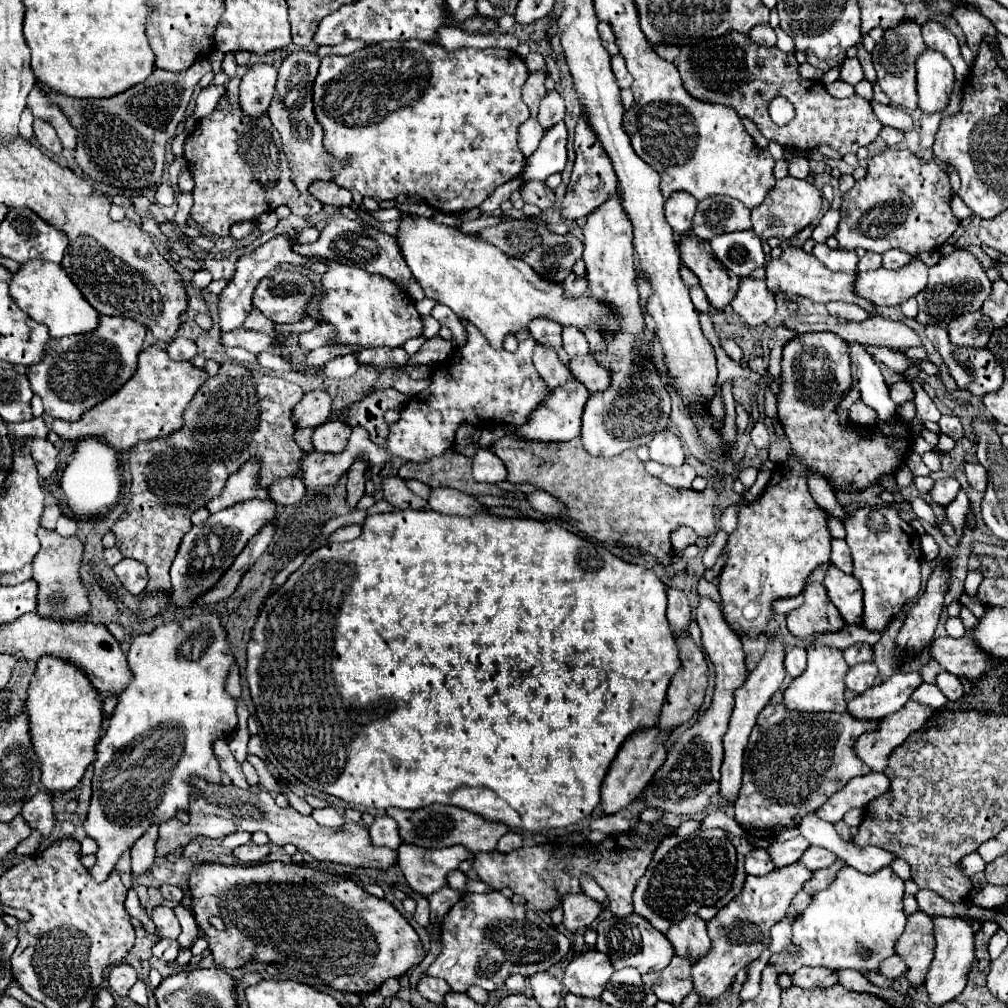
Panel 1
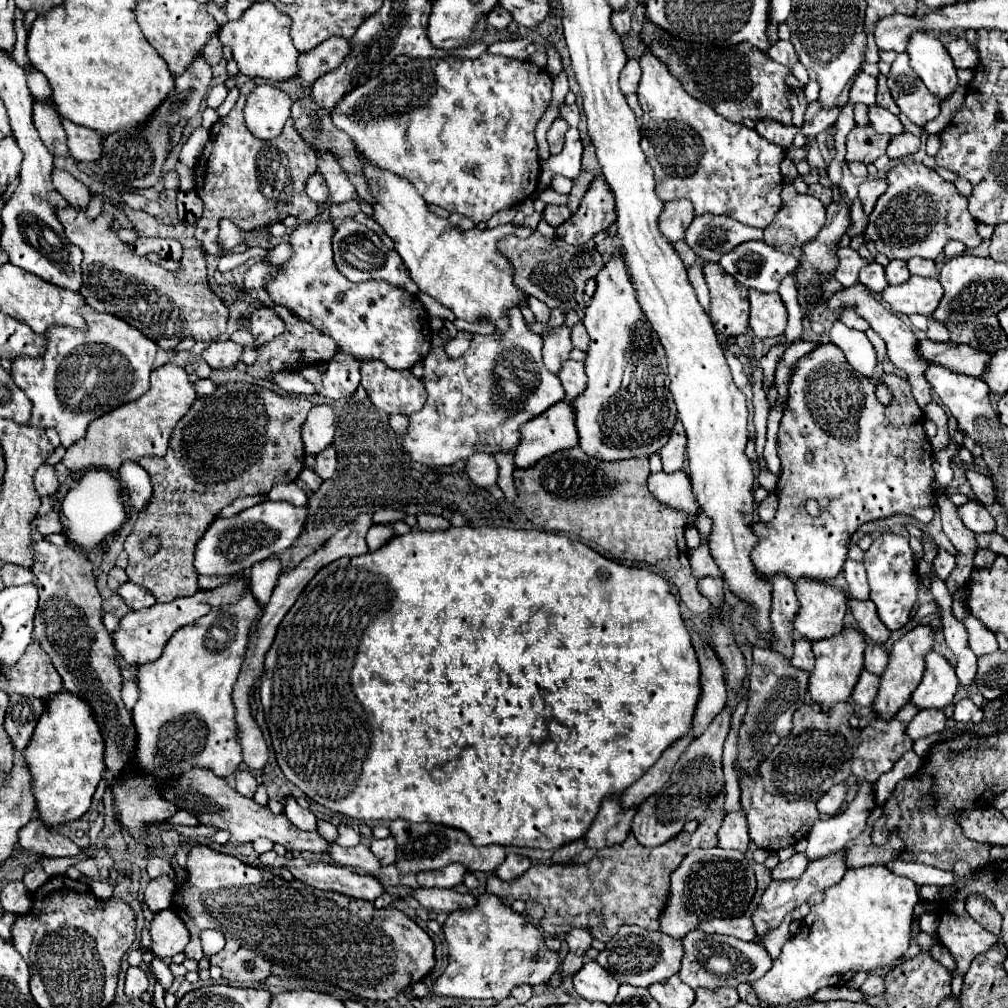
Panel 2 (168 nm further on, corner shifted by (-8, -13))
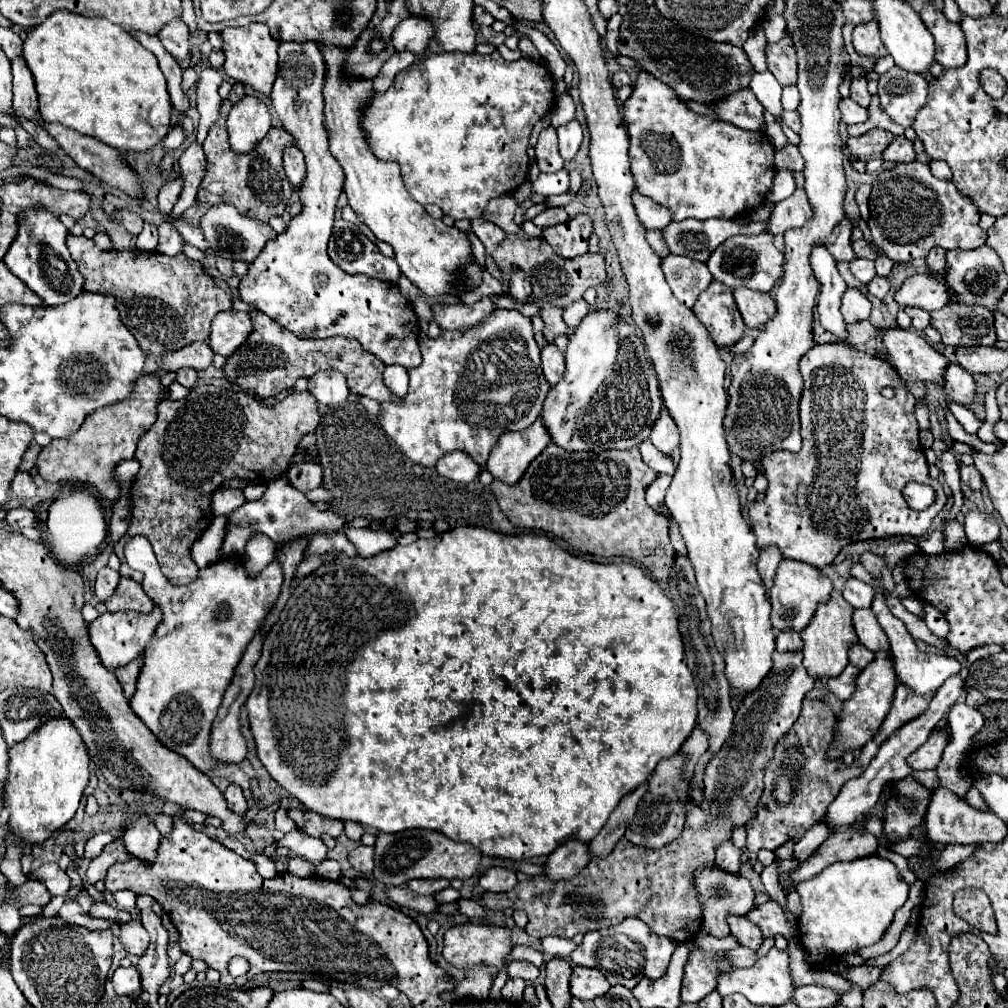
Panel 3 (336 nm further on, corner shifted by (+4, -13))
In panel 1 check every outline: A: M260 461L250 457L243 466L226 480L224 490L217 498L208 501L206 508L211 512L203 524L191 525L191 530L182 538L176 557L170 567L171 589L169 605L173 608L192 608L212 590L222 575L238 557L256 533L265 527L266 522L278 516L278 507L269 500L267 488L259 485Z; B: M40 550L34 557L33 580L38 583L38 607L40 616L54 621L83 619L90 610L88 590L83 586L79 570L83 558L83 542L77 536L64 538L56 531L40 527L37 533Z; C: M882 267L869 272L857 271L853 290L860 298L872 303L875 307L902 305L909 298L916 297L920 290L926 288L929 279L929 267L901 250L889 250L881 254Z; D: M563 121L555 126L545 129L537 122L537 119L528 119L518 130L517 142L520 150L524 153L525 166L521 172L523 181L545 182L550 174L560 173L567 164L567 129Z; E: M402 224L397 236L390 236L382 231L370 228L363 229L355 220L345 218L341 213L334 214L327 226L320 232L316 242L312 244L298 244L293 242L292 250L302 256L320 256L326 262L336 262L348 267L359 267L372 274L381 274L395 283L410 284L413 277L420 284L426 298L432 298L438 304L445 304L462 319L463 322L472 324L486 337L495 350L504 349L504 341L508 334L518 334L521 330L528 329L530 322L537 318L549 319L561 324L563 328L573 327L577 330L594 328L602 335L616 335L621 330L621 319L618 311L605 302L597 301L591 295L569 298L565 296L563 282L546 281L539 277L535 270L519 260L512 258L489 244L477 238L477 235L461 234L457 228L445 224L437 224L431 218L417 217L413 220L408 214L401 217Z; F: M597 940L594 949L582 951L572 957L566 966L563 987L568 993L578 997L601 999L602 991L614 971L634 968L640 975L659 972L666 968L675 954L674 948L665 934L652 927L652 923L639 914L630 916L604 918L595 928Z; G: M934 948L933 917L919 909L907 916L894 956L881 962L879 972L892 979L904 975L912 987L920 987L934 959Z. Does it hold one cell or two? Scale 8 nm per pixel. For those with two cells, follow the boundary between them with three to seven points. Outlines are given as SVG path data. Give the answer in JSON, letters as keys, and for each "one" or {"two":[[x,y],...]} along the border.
{"A":{"two":[[268,499],[250,498],[211,514]]},"B":"one","C":{"two":[[913,257],[898,269],[882,267]]},"D":{"two":[[545,129],[542,132],[536,149],[525,158]]},"E":{"two":[[397,236],[397,244],[407,267],[413,274]]},"F":{"two":[[594,949],[601,951],[609,959],[615,970]]},"G":{"two":[[895,953],[905,962],[904,975]]}}

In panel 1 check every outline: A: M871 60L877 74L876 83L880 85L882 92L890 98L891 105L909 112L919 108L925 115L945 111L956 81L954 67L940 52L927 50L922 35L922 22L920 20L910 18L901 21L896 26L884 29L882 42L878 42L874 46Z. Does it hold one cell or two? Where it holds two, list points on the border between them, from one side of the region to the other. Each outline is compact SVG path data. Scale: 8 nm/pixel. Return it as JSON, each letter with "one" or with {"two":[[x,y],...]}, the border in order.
{"A":{"two":[[926,48],[915,62],[916,103],[918,107]]}}

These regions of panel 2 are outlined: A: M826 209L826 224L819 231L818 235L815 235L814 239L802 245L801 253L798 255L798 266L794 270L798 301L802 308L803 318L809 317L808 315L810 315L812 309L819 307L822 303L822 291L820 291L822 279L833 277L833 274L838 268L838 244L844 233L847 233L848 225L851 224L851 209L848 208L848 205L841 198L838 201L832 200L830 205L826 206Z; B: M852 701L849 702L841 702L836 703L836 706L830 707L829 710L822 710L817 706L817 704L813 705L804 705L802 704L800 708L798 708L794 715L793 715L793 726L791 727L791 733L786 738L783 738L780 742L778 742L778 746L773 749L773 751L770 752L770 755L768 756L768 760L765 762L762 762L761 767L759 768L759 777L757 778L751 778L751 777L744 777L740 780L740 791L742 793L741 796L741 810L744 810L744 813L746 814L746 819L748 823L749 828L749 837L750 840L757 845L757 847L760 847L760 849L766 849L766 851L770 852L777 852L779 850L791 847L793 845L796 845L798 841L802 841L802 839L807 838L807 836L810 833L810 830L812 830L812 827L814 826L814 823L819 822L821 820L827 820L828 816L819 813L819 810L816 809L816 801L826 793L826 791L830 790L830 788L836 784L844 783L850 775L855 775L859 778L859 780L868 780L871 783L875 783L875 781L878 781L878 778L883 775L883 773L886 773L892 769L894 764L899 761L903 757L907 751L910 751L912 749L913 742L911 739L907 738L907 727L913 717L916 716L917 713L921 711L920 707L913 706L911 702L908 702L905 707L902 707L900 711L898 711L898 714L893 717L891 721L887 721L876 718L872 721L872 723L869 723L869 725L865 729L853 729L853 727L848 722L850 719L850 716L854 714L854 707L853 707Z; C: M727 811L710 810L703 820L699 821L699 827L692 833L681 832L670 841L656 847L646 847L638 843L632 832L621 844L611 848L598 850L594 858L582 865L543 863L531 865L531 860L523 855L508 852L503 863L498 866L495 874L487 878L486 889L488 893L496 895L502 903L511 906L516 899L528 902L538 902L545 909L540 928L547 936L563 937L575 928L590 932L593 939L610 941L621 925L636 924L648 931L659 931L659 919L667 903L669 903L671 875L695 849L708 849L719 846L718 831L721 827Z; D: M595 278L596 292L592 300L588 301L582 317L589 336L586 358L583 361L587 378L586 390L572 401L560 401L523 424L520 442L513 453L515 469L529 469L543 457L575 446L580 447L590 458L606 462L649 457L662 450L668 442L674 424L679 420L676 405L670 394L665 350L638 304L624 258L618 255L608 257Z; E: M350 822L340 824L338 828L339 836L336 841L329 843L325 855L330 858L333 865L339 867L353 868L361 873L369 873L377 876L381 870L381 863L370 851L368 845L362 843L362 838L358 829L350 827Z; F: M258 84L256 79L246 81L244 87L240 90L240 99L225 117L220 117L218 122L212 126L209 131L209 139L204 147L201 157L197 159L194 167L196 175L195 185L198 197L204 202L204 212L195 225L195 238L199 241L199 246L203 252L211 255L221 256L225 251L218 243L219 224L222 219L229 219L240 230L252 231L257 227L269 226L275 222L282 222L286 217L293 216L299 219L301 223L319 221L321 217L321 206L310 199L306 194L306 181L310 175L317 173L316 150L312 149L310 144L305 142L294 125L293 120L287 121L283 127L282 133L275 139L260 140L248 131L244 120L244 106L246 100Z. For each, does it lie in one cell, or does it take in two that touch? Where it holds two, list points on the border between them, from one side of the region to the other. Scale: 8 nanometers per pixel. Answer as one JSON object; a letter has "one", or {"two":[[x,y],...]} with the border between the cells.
{"A":"one","B":"one","C":{"two":[[531,866],[520,876],[508,881],[501,880],[495,873]]},"D":{"two":[[569,401],[573,410],[577,445]]},"E":{"two":[[360,841],[354,846],[342,846],[334,842]]},"F":"one"}

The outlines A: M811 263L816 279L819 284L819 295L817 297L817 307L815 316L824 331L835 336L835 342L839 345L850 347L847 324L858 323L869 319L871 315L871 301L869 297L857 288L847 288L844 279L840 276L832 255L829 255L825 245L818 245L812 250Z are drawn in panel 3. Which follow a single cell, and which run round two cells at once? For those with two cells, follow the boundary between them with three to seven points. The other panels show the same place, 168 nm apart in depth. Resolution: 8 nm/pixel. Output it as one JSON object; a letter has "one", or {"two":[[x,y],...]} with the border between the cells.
{"A":{"two":[[846,287],[841,296],[840,312],[843,320],[847,323]]}}

